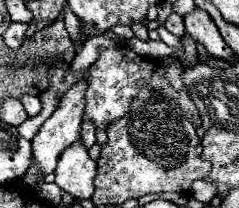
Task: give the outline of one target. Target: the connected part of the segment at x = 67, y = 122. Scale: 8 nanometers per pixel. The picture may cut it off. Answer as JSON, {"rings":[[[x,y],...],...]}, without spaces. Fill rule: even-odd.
{"rings":[[[84,81],[74,85],[62,99],[56,111],[44,121],[32,139],[32,155],[36,167],[48,175],[54,173],[60,153],[80,139],[80,123],[84,111]]]}

